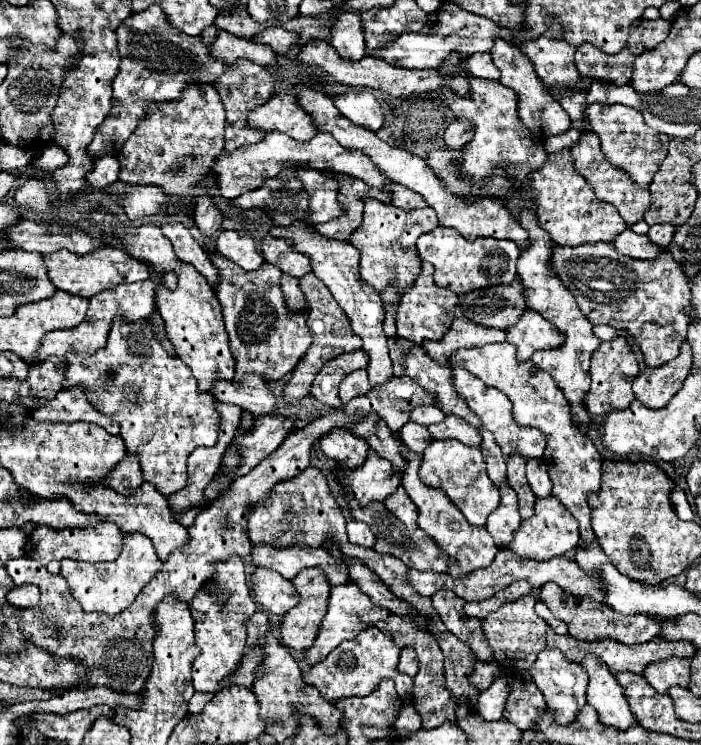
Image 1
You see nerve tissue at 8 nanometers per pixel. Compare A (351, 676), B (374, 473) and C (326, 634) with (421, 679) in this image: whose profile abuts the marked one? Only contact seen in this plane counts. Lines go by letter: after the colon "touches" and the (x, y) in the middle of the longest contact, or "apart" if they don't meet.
A: touches (389, 634)
B: apart
C: touches (383, 620)

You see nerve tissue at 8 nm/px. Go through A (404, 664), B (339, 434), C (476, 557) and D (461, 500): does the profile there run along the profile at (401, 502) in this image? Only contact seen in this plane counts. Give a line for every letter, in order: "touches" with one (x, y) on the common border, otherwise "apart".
A: apart
B: apart
C: touches (413, 502)
D: apart

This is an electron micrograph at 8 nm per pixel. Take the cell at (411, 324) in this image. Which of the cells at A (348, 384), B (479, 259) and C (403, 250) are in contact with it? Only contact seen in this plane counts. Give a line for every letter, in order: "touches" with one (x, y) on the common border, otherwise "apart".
A: apart
B: touches (436, 283)
C: touches (414, 278)

